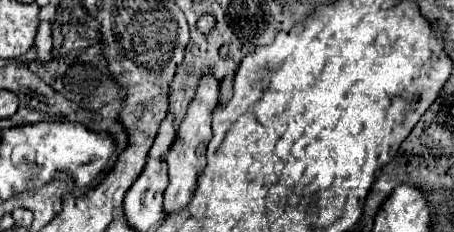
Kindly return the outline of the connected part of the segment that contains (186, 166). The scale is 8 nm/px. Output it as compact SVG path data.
M213 73L201 75L199 85L195 89L195 97L189 103L187 115L185 115L183 123L179 125L179 131L177 131L177 137L175 137L171 149L165 155L165 161L169 163L169 185L165 189L165 199L163 199L165 213L185 209L193 197L193 191L197 187L197 177L207 165L205 147L211 137L211 111L217 105L217 101L219 101L219 79L213 77Z

